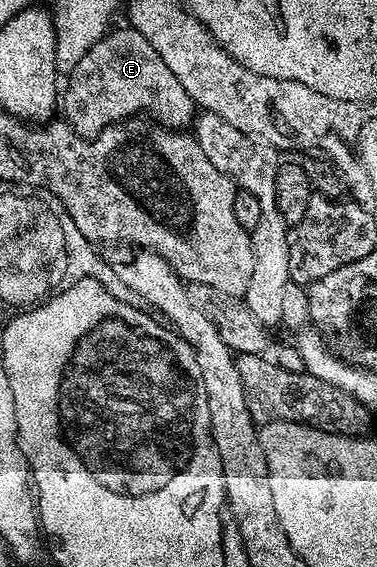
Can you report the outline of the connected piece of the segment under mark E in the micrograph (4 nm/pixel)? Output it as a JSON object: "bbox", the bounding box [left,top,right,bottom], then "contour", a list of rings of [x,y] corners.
{"bbox":[61,26,197,138],"contour":[[[130,26],[116,27],[108,31],[96,44],[91,47],[77,62],[77,66],[66,77],[65,87],[61,92],[61,116],[67,121],[67,125],[79,136],[88,138],[101,134],[110,124],[120,124],[123,120],[129,120],[142,114],[157,124],[166,124],[168,128],[187,130],[194,125],[197,115],[197,105],[189,94],[185,94],[185,86],[177,82],[173,70],[161,62],[161,54],[149,46],[149,40],[143,34]]]}

